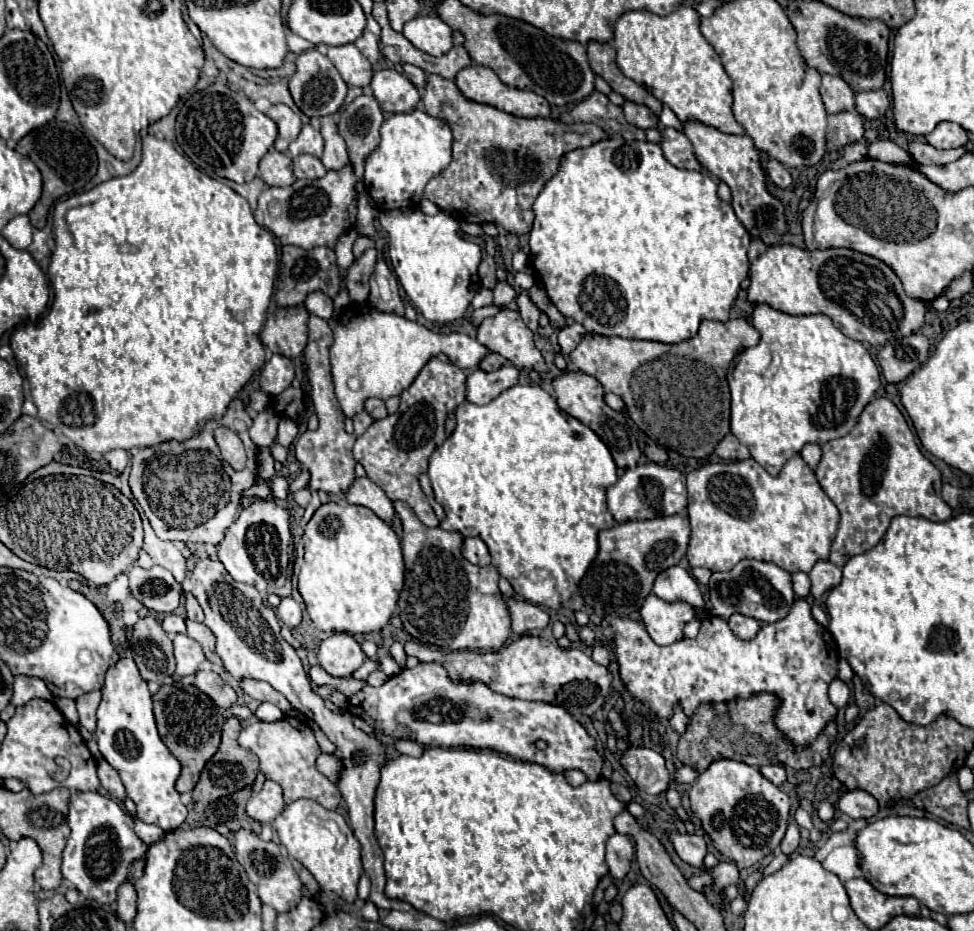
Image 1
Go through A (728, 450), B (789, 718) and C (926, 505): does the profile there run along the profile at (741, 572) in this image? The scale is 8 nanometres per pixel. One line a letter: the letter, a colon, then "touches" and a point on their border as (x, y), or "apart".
A: apart
B: touches (782, 617)
C: apart

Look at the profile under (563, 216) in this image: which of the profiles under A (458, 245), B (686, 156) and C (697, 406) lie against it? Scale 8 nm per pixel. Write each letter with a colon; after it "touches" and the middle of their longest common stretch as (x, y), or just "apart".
A: apart
B: touches (675, 165)
C: touches (659, 341)

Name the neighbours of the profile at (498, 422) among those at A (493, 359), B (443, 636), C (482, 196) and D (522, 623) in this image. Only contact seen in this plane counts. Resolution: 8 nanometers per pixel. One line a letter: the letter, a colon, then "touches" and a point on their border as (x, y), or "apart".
A: apart
B: touches (452, 530)
C: apart
D: touches (537, 605)

